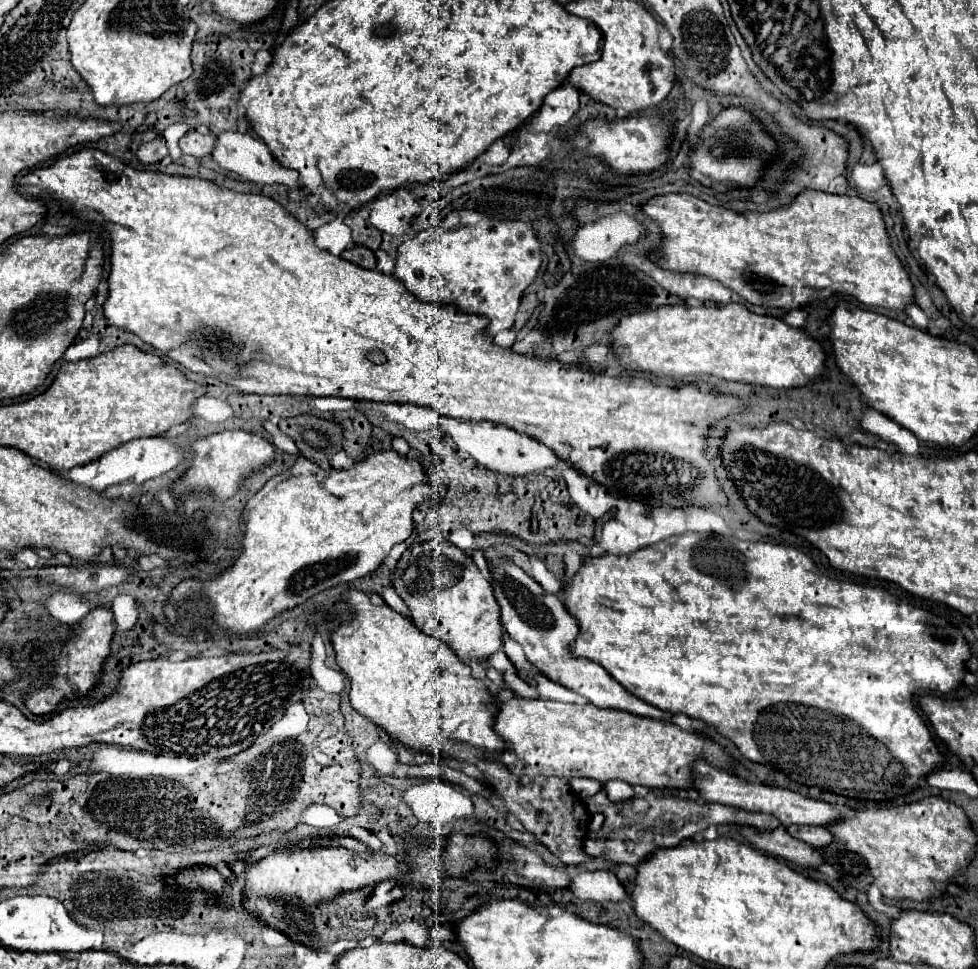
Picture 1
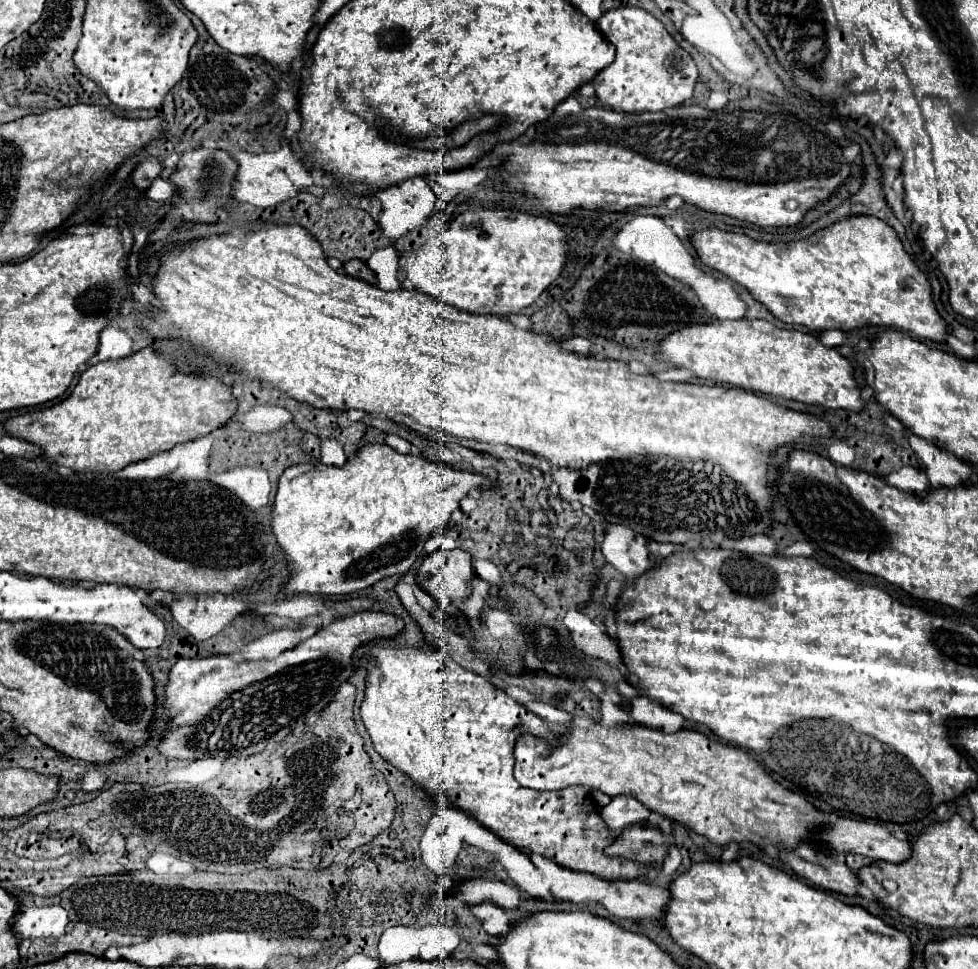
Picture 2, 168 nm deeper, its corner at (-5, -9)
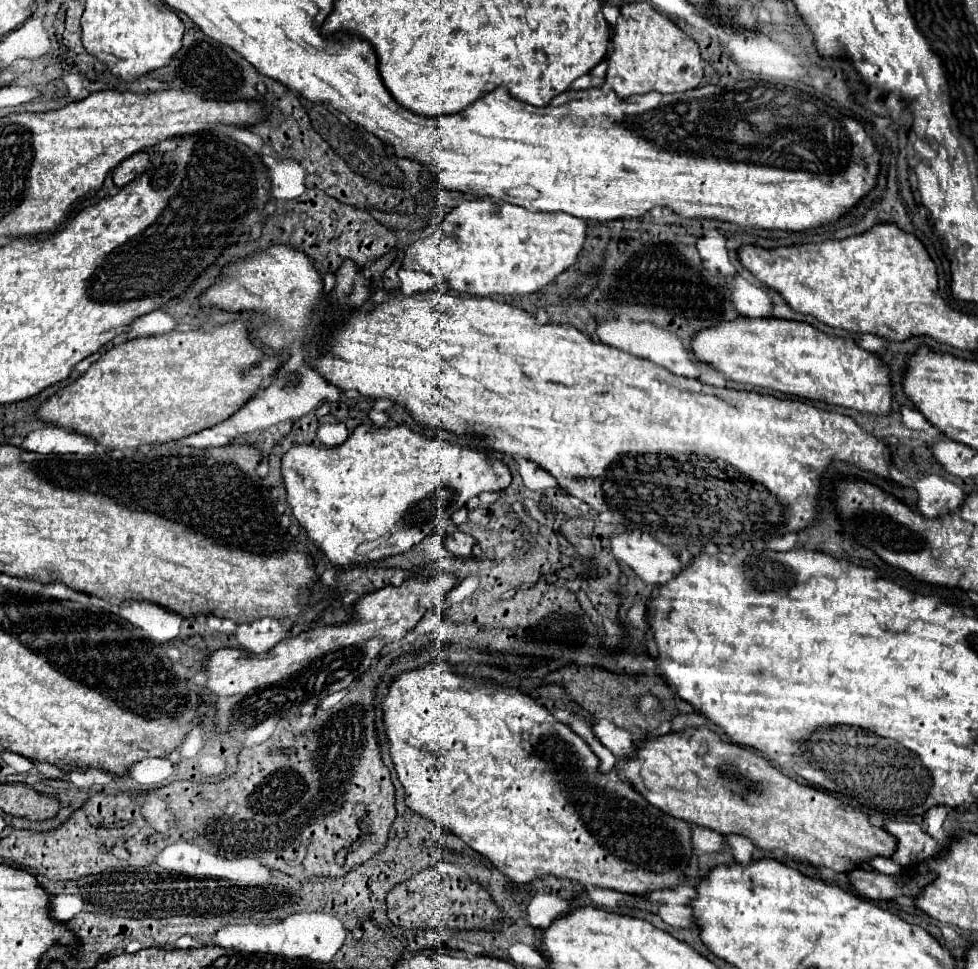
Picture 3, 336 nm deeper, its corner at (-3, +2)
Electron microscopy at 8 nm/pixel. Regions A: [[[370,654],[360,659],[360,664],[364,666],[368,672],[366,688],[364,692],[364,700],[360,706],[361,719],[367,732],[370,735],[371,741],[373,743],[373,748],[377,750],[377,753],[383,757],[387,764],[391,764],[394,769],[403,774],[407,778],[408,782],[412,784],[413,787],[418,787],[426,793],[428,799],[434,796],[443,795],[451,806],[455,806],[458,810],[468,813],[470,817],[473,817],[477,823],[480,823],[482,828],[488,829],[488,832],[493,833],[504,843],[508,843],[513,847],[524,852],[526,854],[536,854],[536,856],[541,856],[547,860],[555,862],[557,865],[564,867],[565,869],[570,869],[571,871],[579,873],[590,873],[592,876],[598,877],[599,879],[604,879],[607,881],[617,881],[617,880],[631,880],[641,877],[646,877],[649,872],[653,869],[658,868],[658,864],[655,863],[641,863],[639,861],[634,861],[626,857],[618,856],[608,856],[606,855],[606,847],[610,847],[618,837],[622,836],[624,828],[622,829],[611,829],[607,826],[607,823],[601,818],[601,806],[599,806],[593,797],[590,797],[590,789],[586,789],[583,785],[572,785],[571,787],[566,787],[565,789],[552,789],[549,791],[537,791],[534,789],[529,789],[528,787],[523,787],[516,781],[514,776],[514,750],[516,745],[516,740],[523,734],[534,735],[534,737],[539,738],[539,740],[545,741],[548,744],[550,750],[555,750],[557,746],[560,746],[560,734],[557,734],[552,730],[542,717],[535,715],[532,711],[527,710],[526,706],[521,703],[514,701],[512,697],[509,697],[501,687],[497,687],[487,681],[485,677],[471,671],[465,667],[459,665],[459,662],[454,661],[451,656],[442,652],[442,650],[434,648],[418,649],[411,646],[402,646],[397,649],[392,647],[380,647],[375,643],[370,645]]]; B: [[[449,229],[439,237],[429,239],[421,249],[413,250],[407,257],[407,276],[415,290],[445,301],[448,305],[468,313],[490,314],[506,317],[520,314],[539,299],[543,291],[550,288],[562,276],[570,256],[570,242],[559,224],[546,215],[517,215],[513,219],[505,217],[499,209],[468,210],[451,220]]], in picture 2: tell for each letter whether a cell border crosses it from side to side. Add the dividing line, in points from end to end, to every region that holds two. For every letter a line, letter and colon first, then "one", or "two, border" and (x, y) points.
A: one
B: one

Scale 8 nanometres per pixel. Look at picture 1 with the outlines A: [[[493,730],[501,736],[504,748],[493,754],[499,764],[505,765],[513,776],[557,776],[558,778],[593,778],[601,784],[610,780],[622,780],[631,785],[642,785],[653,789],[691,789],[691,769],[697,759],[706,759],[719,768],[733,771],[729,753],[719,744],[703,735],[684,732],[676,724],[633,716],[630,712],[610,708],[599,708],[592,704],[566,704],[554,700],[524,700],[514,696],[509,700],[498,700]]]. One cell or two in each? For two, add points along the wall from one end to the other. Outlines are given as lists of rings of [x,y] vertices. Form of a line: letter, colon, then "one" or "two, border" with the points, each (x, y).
A: one

